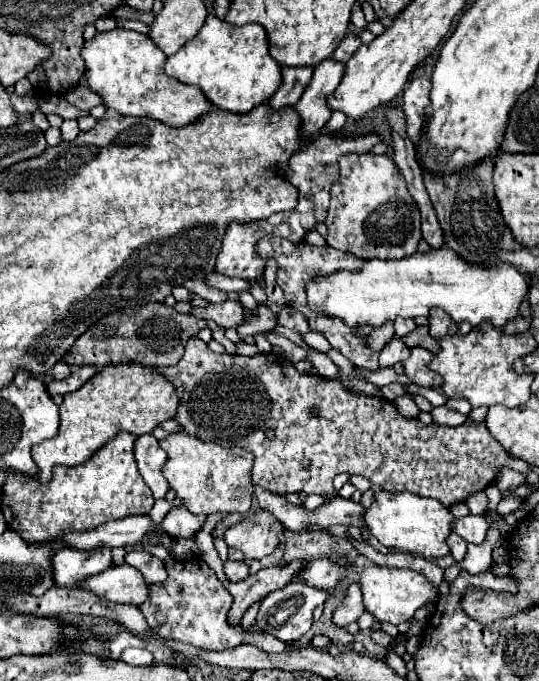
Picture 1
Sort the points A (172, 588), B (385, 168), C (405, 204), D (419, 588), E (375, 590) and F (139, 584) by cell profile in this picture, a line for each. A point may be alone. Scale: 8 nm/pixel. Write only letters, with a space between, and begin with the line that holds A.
A
B C
D E
F

